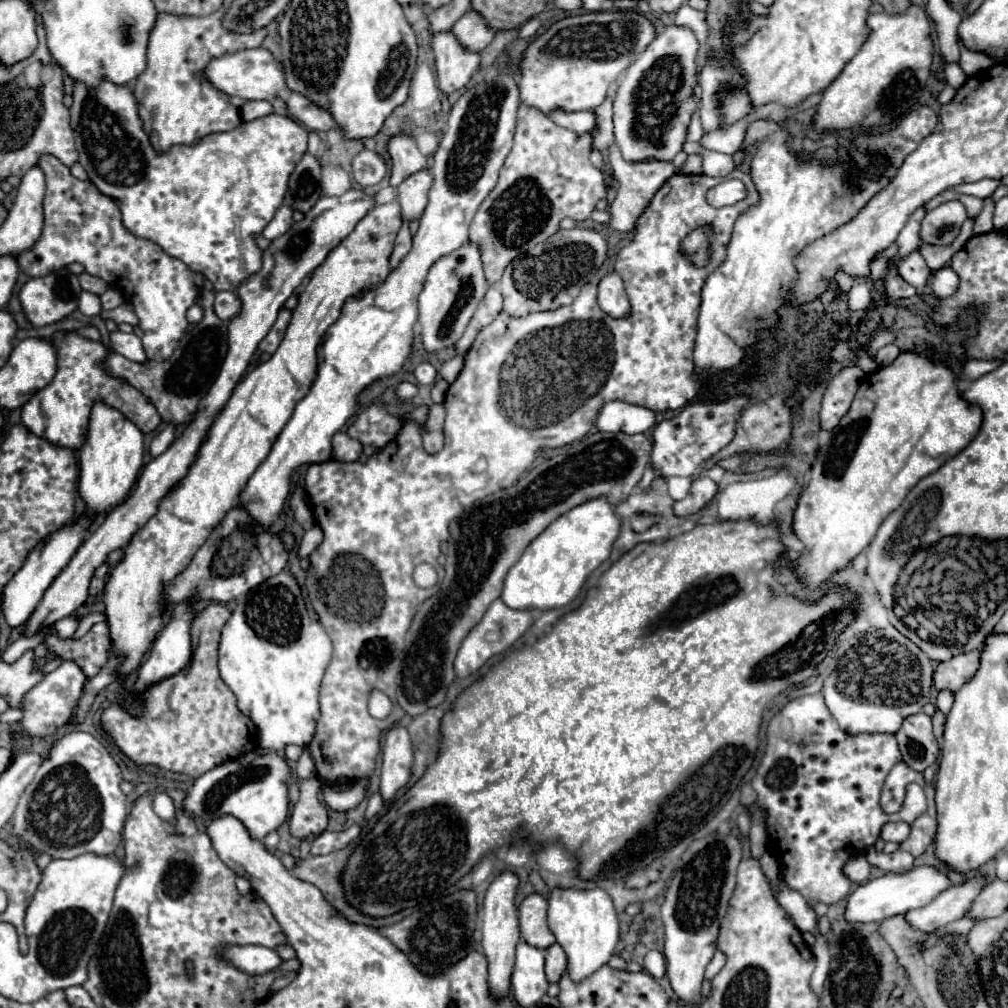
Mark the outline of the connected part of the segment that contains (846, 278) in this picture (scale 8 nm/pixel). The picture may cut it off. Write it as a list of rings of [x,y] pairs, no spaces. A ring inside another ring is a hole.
[[[838,271],[834,277],[834,281],[843,291],[849,291],[849,289],[855,285],[857,277],[853,277],[853,275],[849,275],[849,273]]]

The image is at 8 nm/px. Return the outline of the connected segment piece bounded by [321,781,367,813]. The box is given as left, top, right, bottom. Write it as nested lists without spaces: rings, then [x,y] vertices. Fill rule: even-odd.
[[[361,781],[361,785],[353,785],[347,791],[333,791],[333,789],[325,787],[325,789],[321,789],[321,793],[323,793],[323,799],[329,809],[339,811],[339,813],[347,813],[347,811],[355,809],[361,803],[361,799],[365,797],[367,781]]]

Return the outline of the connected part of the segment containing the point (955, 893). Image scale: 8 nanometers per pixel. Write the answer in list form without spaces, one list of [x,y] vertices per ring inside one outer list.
[[[975,875],[961,885],[953,885],[945,893],[939,893],[929,905],[909,911],[905,917],[915,929],[931,933],[939,927],[963,919],[971,911],[975,897],[983,891],[985,885],[989,885],[989,877]]]

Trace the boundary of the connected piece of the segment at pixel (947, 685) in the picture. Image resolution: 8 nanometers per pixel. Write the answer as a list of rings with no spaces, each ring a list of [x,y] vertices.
[[[975,649],[973,653],[963,653],[961,657],[953,657],[949,661],[939,663],[933,675],[935,689],[937,691],[941,689],[957,691],[977,671],[977,657],[979,657],[979,649]]]

